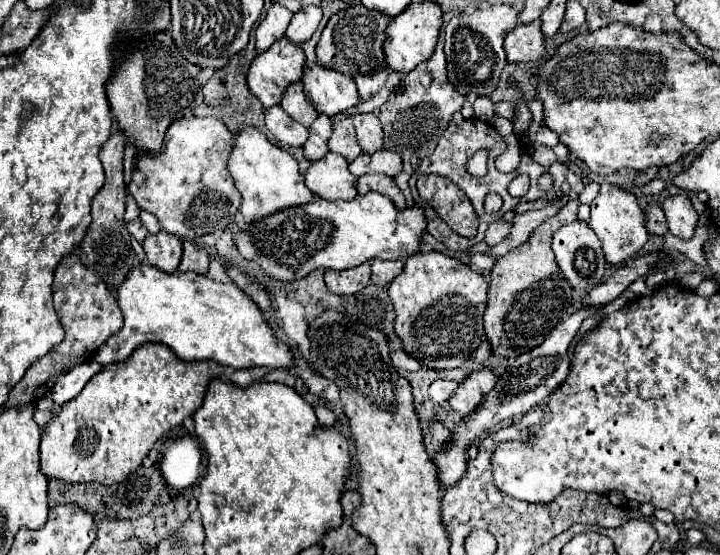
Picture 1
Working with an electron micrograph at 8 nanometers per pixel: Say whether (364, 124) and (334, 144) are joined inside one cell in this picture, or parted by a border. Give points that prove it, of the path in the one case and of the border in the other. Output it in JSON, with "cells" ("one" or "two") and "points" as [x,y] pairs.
{"cells":"two","points":[[352,116],[353,126],[356,130],[356,137],[363,152]]}

